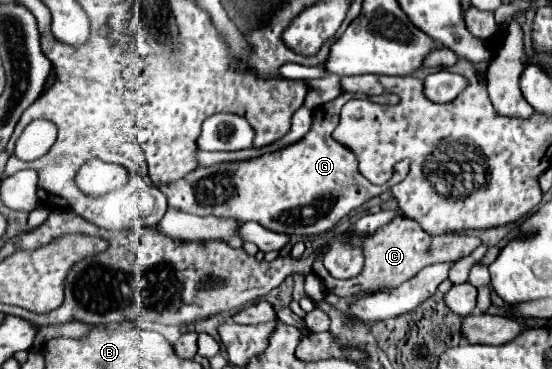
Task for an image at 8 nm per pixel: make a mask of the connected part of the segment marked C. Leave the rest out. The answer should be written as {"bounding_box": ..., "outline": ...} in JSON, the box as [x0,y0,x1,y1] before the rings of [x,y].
{"bounding_box":[314,217,482,297],"outline":[[[396,217],[392,223],[380,227],[372,237],[360,239],[360,245],[364,247],[366,263],[364,269],[358,277],[354,279],[332,279],[332,275],[326,271],[322,265],[322,259],[316,259],[314,263],[314,275],[320,277],[324,283],[326,291],[336,295],[336,297],[356,297],[360,293],[378,293],[378,291],[388,291],[396,289],[396,285],[402,285],[404,281],[412,279],[420,269],[432,265],[432,263],[442,263],[442,261],[458,261],[466,255],[470,255],[482,241],[478,237],[470,235],[438,235],[430,237],[416,221],[408,217]]]}

